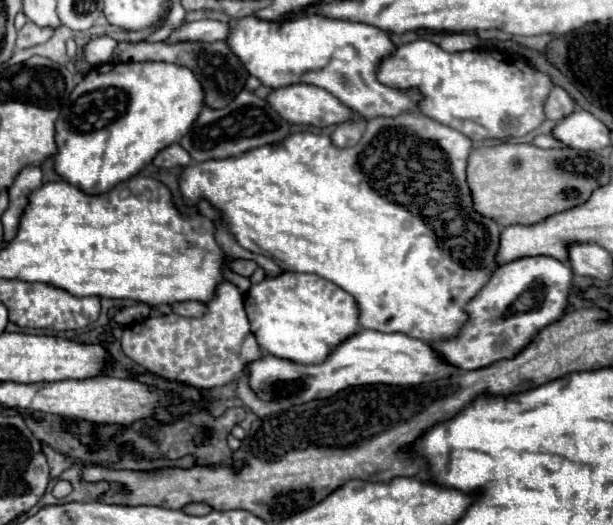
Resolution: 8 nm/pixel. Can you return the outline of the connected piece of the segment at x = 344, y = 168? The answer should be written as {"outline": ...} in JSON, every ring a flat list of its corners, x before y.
{"outline":[[404,112,396,118,384,118,384,116,372,118,368,122,364,136,352,148,334,146,332,138,328,134,296,132,278,144,252,148,238,158,234,156,234,158,222,158,222,160,206,160,206,162,198,162,194,166,186,166,178,178,178,186,180,186,180,194,182,194,182,200,186,206,196,206,200,200,210,202,222,214,222,220,224,220,228,232,234,236,234,240,240,246,274,260,282,270,314,272,314,274,334,282,344,292,348,292,358,304,358,322,362,328,370,328,370,330,378,330,378,332,402,332,406,336,430,342,430,340,452,338,462,328,462,324,468,318,468,314,464,312,464,304,468,304,468,300,472,300,472,296,476,296,476,292,488,282,488,278,496,270,494,256,496,256,502,226,480,216,472,208,472,196,470,196,468,184,466,184,466,162,468,162,468,154,472,152,472,146,474,146,472,140,468,136,460,134,458,130,450,130,448,126,444,126,428,116]]}

